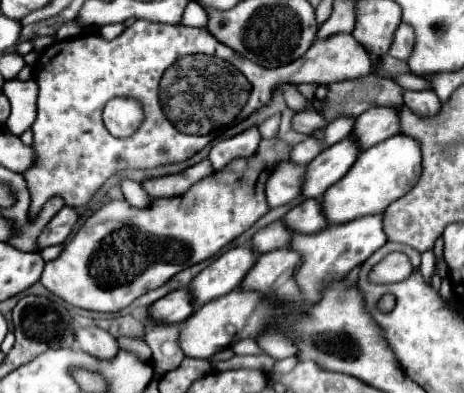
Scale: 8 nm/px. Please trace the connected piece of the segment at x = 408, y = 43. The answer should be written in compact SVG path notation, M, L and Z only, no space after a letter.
M401 23L393 33L393 41L389 47L389 55L401 61L407 61L413 47L413 29L407 23Z

